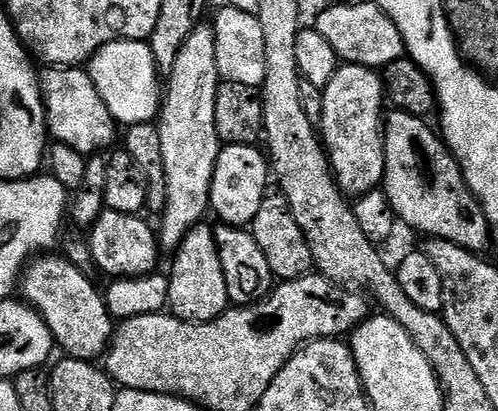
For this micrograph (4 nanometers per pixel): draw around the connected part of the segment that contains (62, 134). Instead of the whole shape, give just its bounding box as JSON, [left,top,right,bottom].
[40,67,115,155]

